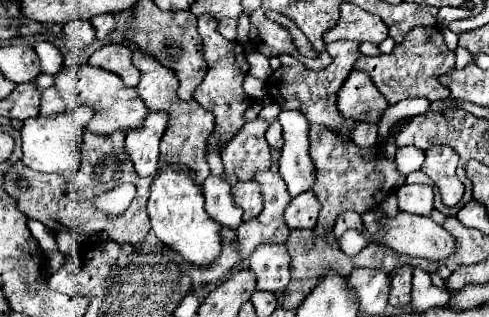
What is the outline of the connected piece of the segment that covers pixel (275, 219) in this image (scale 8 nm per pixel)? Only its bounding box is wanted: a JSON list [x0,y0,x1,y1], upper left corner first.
[236,169,290,261]

